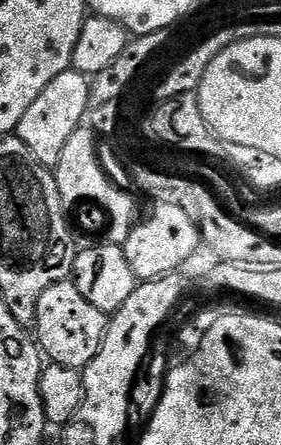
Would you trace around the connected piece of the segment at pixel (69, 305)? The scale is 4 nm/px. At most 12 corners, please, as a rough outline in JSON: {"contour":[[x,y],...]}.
{"contour":[[76,283],[37,302],[35,339],[59,367],[84,369],[109,328]]}

